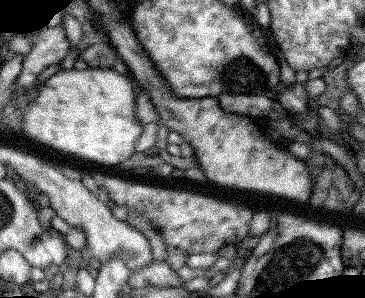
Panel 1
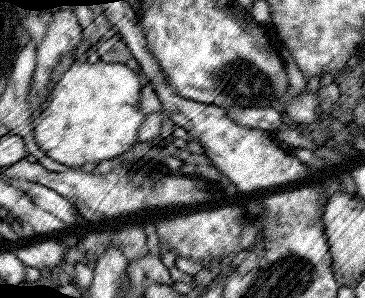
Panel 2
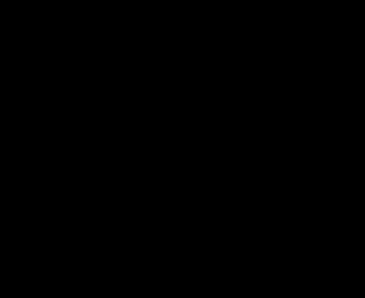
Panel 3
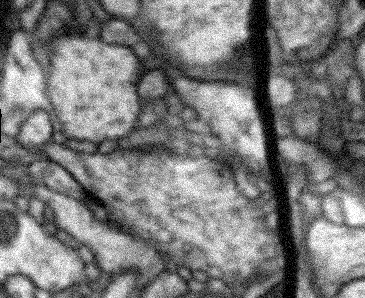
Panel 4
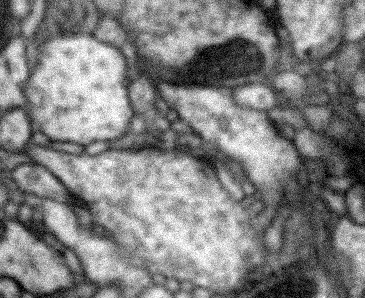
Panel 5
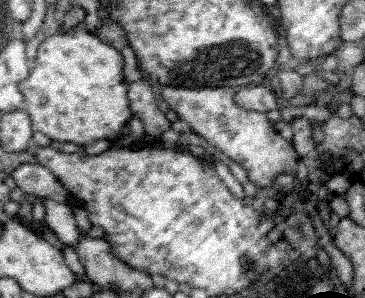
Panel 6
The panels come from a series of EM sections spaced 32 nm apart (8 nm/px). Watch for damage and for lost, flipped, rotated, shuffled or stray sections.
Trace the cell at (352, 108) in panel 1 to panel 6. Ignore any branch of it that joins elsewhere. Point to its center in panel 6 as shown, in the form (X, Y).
(362, 83)

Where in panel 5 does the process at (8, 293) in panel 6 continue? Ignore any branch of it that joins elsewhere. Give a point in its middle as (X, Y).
(9, 293)

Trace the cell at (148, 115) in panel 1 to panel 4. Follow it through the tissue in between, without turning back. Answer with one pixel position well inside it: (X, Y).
(152, 87)

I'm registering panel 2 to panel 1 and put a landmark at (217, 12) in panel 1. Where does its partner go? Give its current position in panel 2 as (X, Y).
(211, 14)

